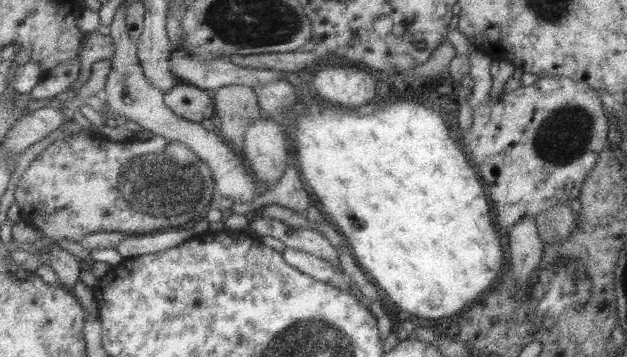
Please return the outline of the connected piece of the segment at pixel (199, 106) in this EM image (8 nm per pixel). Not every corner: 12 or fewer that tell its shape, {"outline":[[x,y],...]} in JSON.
{"outline":[[177,83],[162,99],[199,123],[215,115],[211,93]]}

